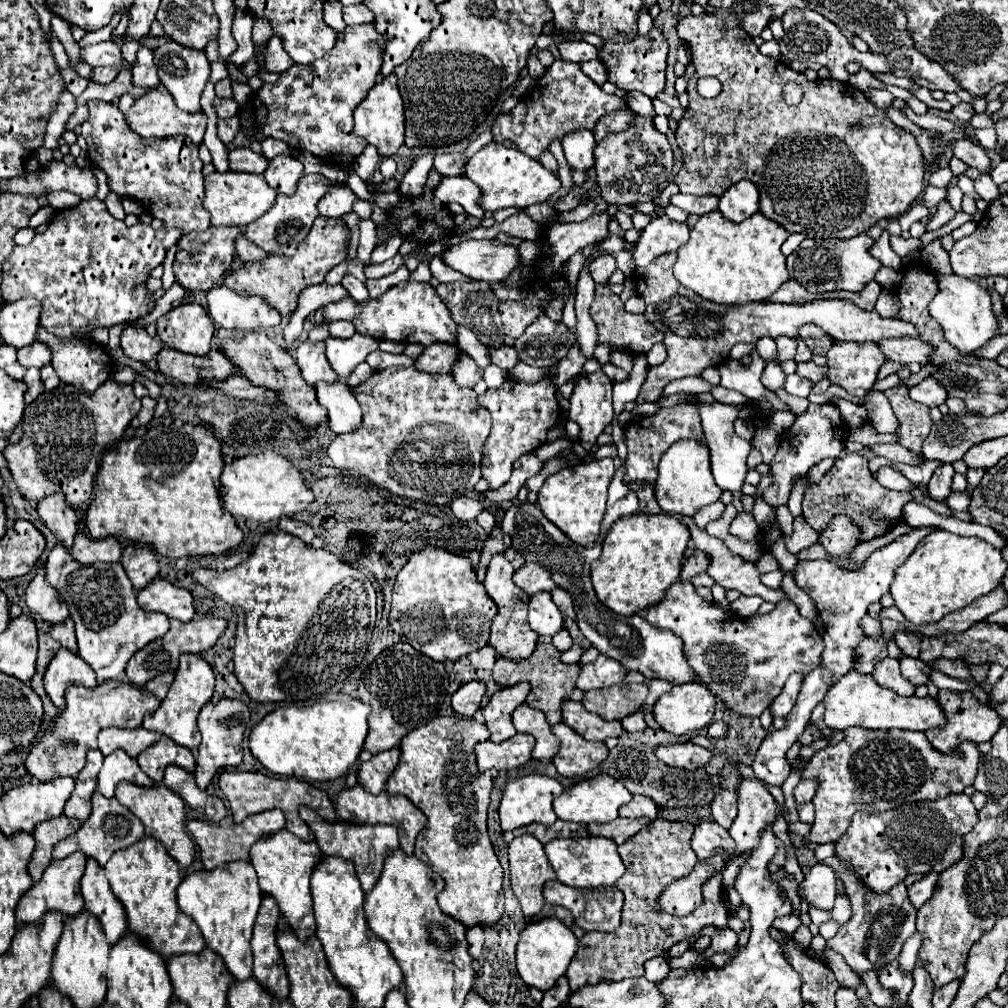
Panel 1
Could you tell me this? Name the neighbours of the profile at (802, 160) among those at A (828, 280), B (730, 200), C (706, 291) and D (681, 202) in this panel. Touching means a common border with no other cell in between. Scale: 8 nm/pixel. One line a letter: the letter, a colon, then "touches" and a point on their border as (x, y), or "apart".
A: touches (835, 238)
B: touches (752, 183)
C: touches (773, 221)
D: touches (699, 195)

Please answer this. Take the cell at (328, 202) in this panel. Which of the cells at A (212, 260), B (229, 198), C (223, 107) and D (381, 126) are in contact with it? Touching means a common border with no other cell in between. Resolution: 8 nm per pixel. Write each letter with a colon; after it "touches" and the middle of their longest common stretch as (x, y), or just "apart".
A: apart
B: apart
C: apart
D: apart

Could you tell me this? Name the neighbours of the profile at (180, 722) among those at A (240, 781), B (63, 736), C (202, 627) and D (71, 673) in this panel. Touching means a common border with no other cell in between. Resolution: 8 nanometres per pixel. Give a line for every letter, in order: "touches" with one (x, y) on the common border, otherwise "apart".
A: apart
B: touches (150, 712)
C: touches (183, 654)
D: apart

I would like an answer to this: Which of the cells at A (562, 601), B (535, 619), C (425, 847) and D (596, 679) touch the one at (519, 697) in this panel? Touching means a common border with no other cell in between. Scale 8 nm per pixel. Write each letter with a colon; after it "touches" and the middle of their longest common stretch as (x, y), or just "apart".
A: apart
B: apart
C: touches (488, 730)
D: apart

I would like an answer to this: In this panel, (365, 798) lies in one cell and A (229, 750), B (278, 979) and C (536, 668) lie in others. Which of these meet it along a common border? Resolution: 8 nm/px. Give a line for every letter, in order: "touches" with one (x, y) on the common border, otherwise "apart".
A: apart
B: apart
C: apart

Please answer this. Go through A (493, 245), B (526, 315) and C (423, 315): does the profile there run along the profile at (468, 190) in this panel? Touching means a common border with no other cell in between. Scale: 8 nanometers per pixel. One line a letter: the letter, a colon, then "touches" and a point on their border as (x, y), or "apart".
A: apart
B: apart
C: apart

